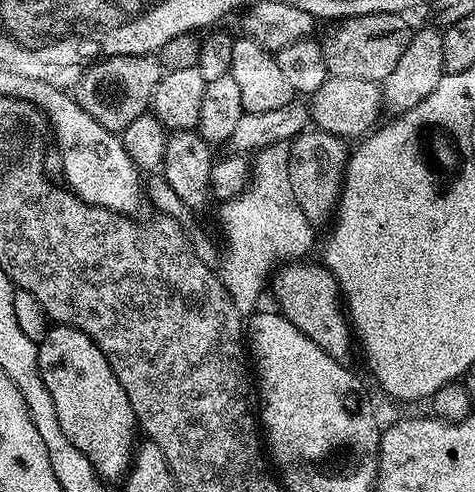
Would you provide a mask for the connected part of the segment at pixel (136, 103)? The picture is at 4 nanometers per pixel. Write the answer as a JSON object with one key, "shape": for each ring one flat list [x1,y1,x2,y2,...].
{"shape":[[110,54,91,63,81,73,79,82,74,86,74,97,82,109,90,112,90,116,94,116,98,124,102,124,102,128,123,132,138,117,149,113,152,93,165,72,161,59,156,54]]}

